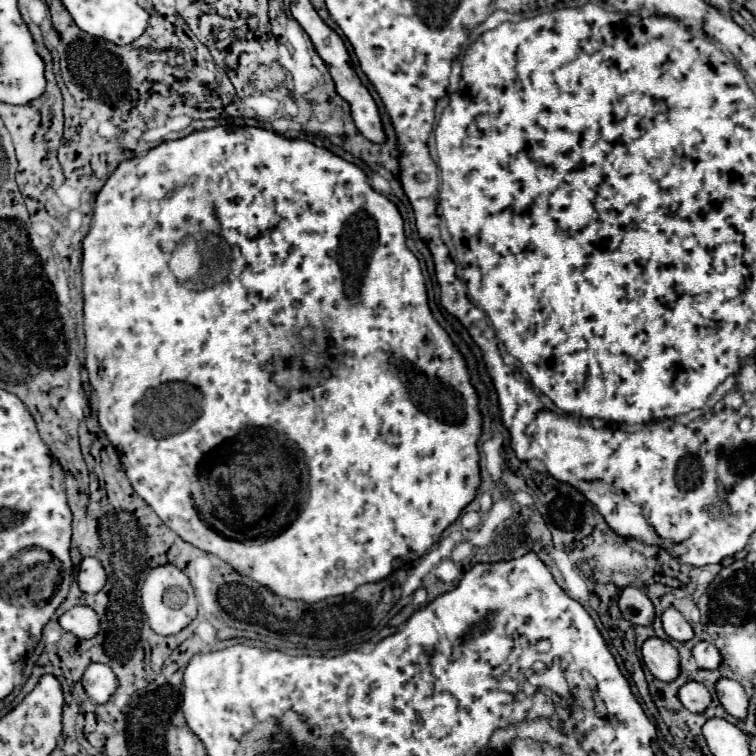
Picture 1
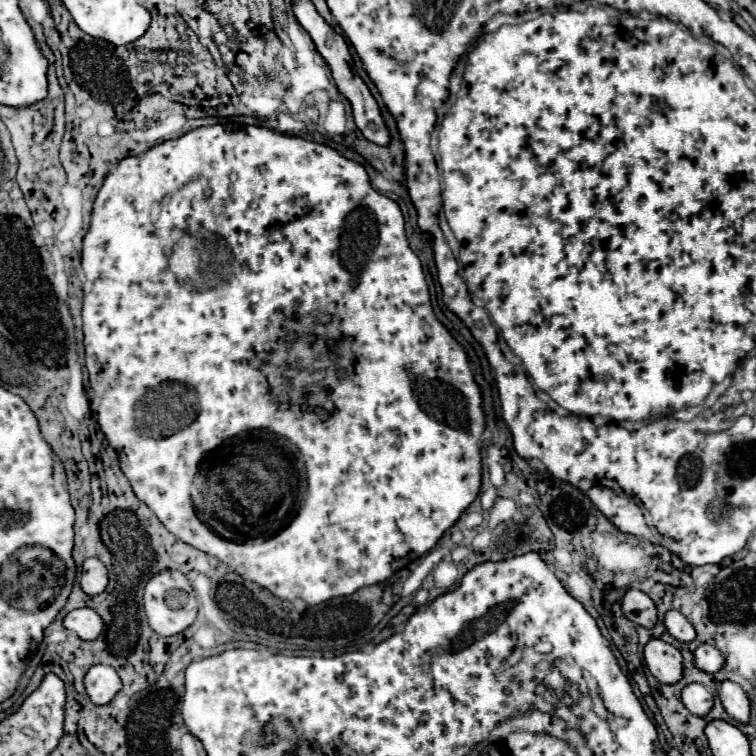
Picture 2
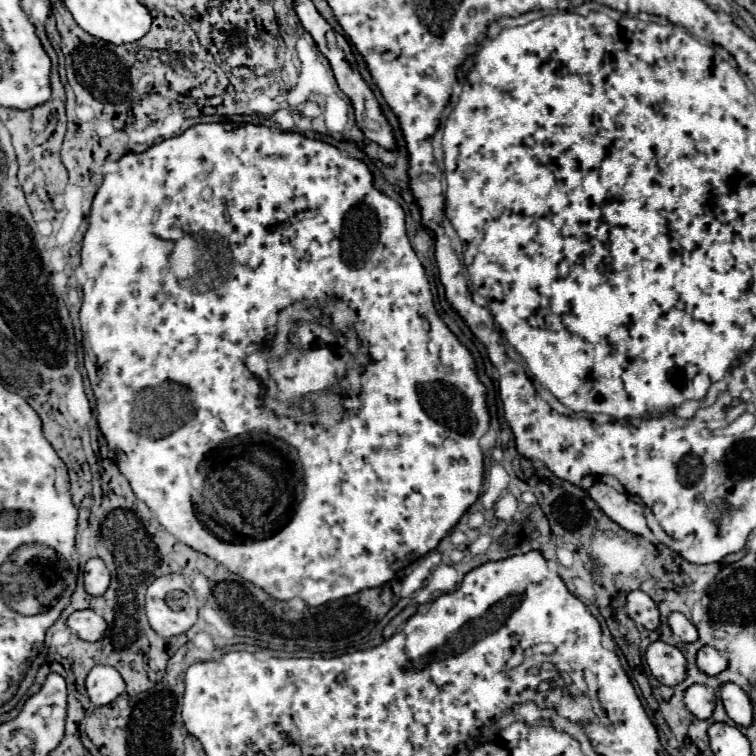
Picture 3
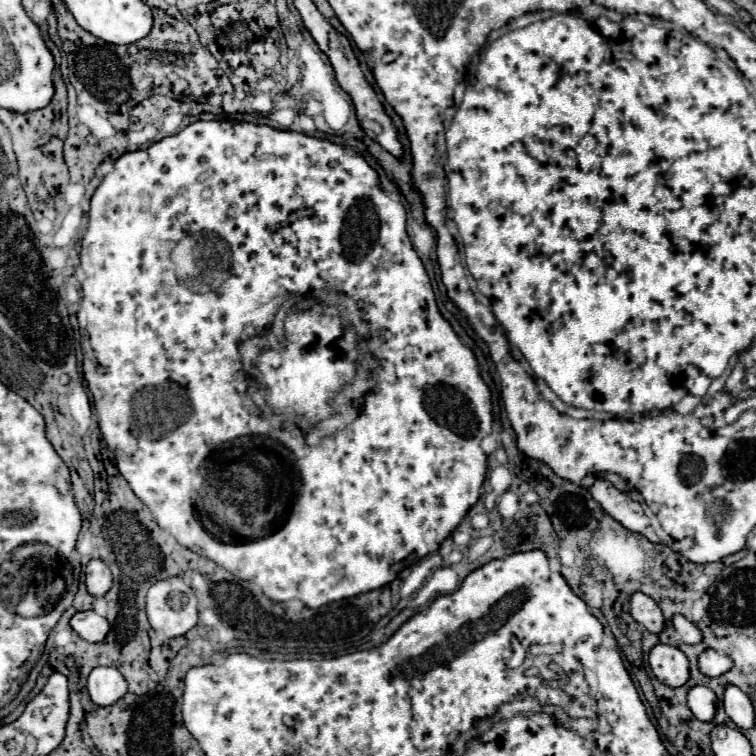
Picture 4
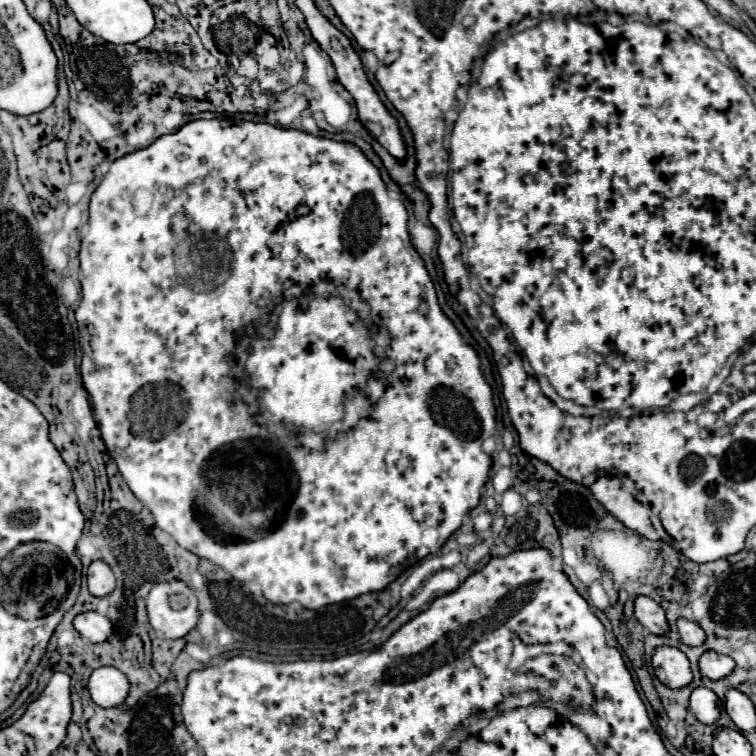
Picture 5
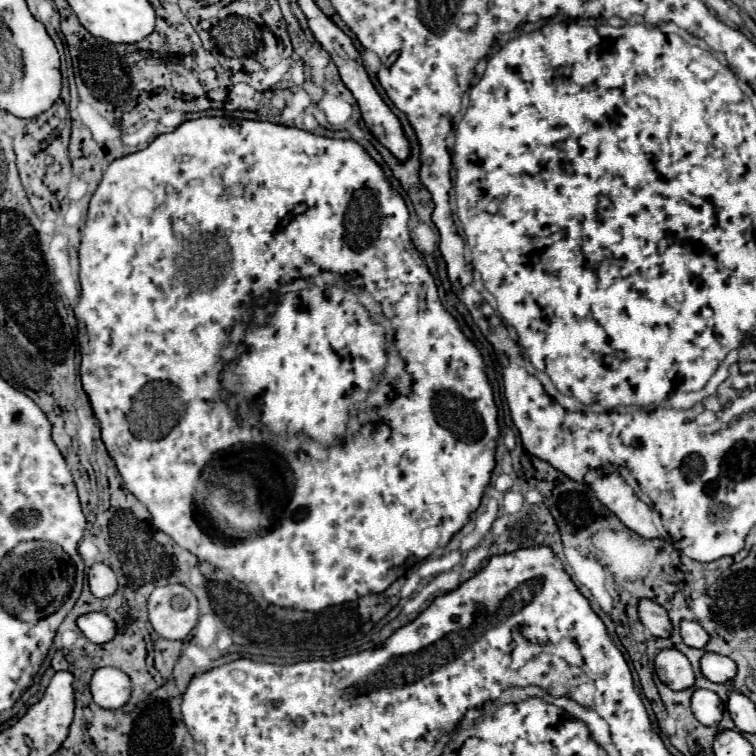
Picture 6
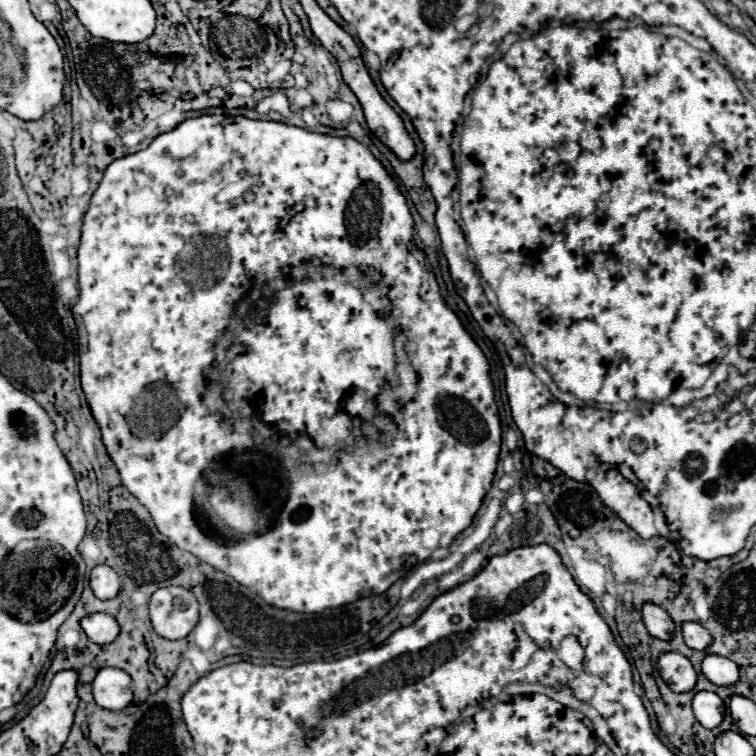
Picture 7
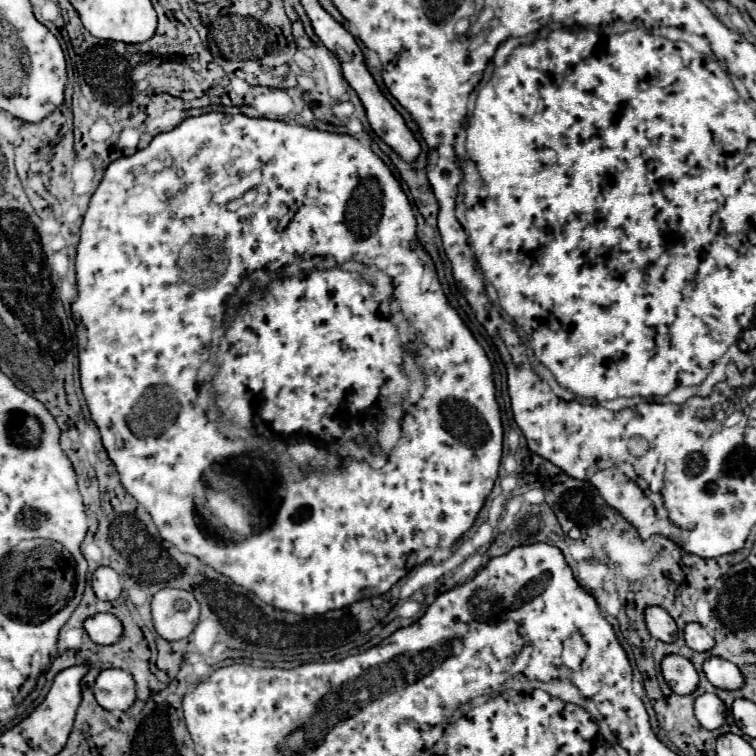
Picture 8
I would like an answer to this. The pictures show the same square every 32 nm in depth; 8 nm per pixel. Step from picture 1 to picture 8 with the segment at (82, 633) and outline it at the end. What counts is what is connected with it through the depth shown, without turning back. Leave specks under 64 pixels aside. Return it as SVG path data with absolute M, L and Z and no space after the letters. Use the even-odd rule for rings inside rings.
M96 614L86 618L84 628L96 644L116 644L122 636L122 622L112 614Z

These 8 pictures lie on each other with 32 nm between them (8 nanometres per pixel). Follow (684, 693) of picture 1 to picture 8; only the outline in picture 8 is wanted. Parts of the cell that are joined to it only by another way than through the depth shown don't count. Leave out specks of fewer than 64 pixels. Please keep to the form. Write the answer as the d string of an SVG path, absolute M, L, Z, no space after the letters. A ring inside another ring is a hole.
M702 694L696 698L694 712L706 730L716 730L726 722L726 706L716 694Z

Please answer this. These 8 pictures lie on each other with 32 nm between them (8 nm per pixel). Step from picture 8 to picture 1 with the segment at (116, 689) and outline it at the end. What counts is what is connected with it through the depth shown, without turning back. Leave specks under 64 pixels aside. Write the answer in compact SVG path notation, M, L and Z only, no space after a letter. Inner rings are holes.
M90 664L84 672L82 684L94 704L106 704L118 688L118 678L106 664Z

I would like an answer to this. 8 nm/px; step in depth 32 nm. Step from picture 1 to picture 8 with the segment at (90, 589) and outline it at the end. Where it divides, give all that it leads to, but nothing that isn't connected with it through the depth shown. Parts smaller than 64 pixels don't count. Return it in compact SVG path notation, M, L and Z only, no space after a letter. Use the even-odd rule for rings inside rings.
M102 566L102 568L98 568L94 572L92 588L94 588L96 596L100 600L106 600L106 602L112 602L112 600L116 600L122 594L120 576L112 568L108 568L108 566Z

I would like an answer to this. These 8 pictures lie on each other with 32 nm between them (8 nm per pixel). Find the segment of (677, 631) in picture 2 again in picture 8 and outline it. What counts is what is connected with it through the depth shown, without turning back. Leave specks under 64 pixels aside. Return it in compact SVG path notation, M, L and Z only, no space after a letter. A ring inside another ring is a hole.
M688 624L684 628L684 638L686 638L686 644L696 650L696 652L706 652L706 650L712 650L714 648L714 636L702 628L700 624Z

